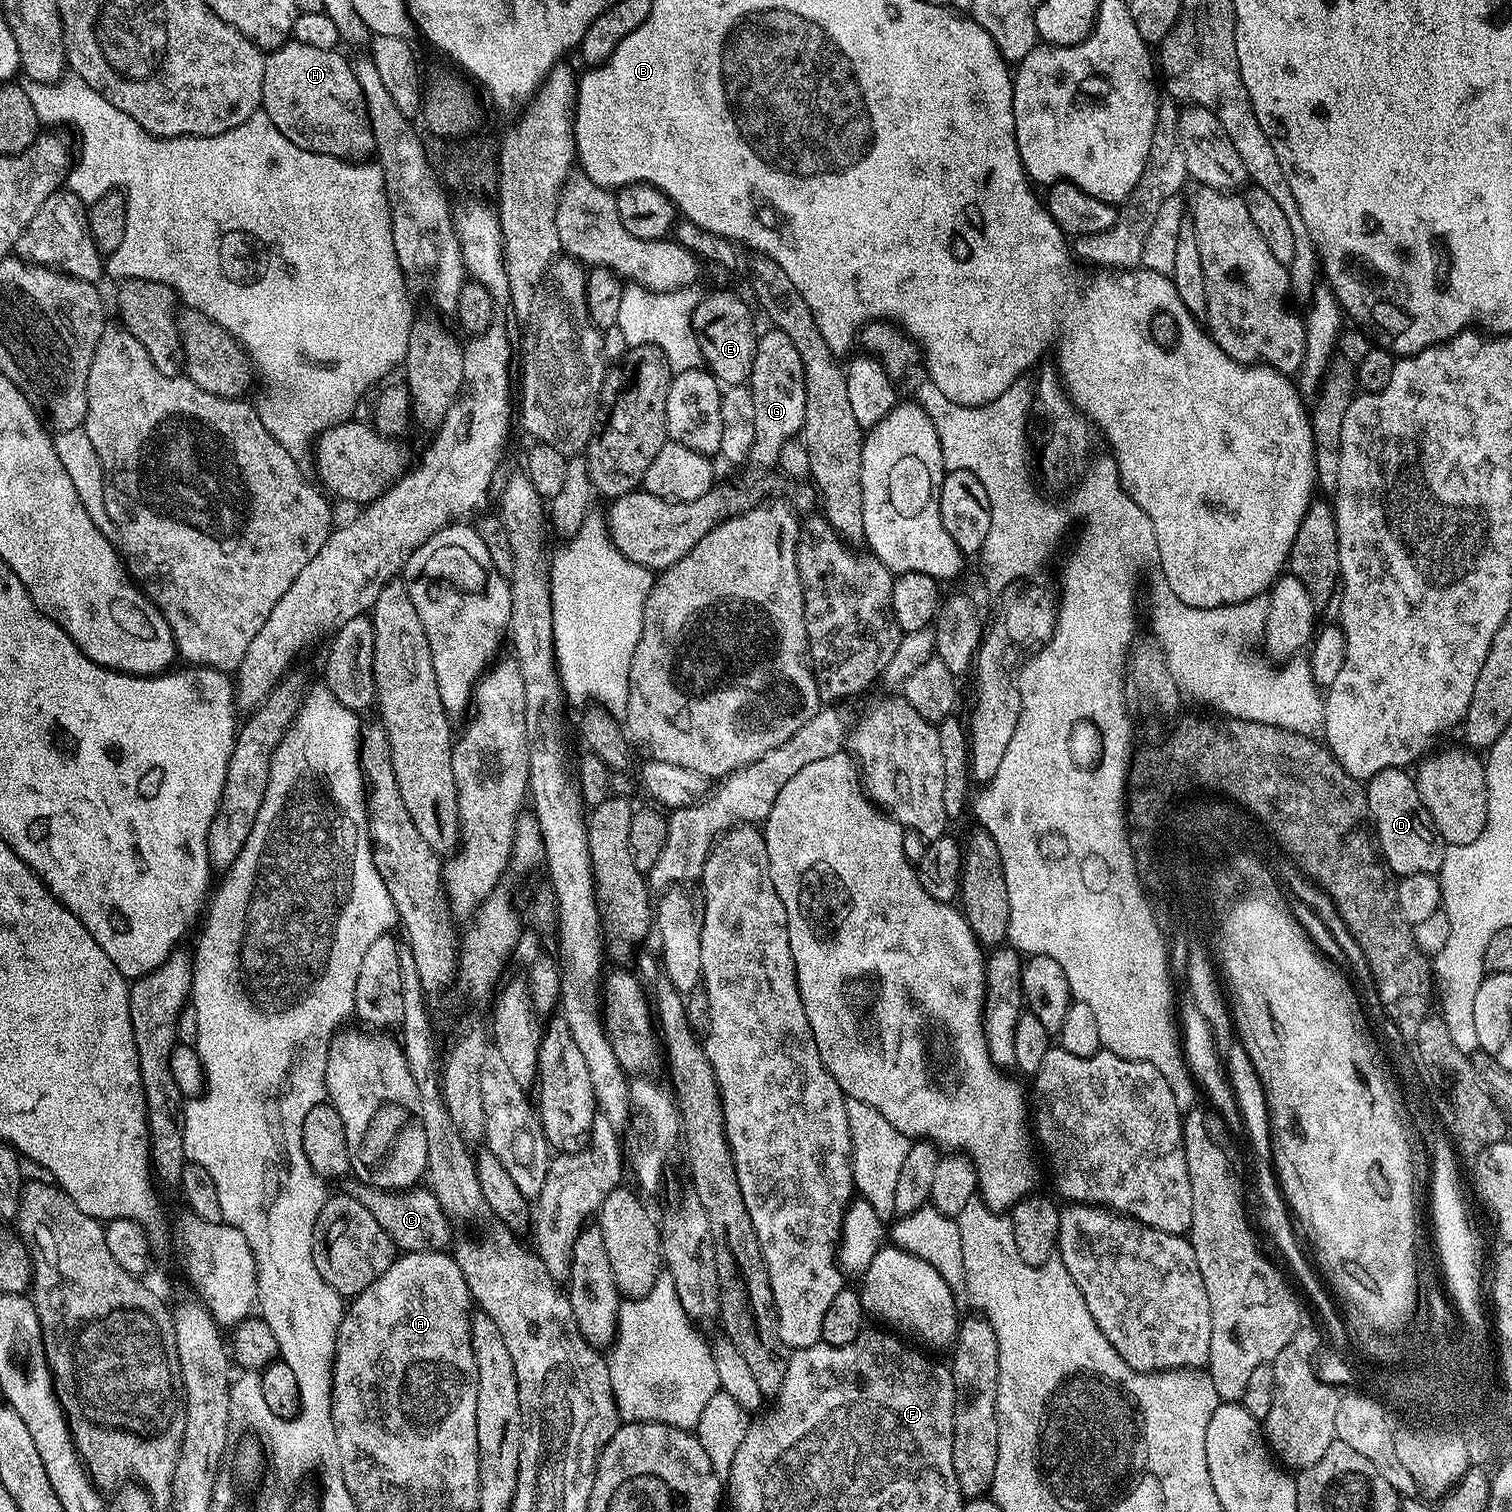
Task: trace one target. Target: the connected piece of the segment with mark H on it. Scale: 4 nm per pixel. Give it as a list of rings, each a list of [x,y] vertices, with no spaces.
[[[295,42],[269,51],[264,62],[262,110],[270,118],[270,122],[278,126],[280,133],[294,142],[294,146],[339,160],[364,162],[376,151],[374,134],[371,133],[367,107],[364,105],[358,79],[354,78],[349,61],[345,58],[343,60],[338,53],[336,50],[318,49]]]

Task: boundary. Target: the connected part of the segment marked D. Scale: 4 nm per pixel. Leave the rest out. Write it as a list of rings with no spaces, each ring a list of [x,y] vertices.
[[[1402,768],[1378,770],[1366,781],[1368,815],[1374,825],[1374,839],[1378,851],[1393,877],[1439,873],[1444,848],[1430,814],[1418,796],[1416,782],[1411,771]]]

